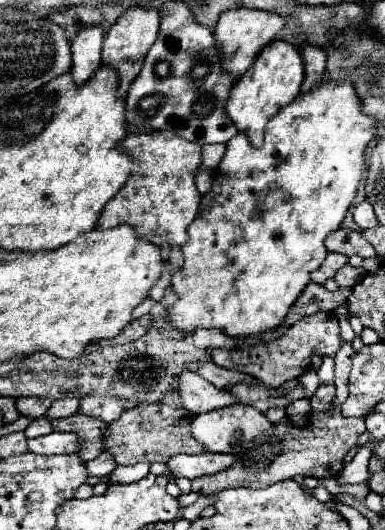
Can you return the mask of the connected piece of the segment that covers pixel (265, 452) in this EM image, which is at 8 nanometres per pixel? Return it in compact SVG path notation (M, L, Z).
M342 344L338 354L334 356L336 360L336 374L334 374L334 384L336 384L336 398L330 404L330 410L326 412L310 412L310 414L294 414L294 416L284 416L280 422L276 422L268 432L260 436L260 440L242 450L236 456L236 462L228 466L226 470L212 474L212 476L200 476L192 480L192 490L198 494L214 494L226 488L266 488L270 484L294 478L294 476L312 476L312 478L330 478L336 476L338 470L342 468L342 460L346 452L356 446L360 434L366 432L364 418L344 418L340 414L340 406L344 404L348 396L348 372L354 360L354 348L352 344Z

